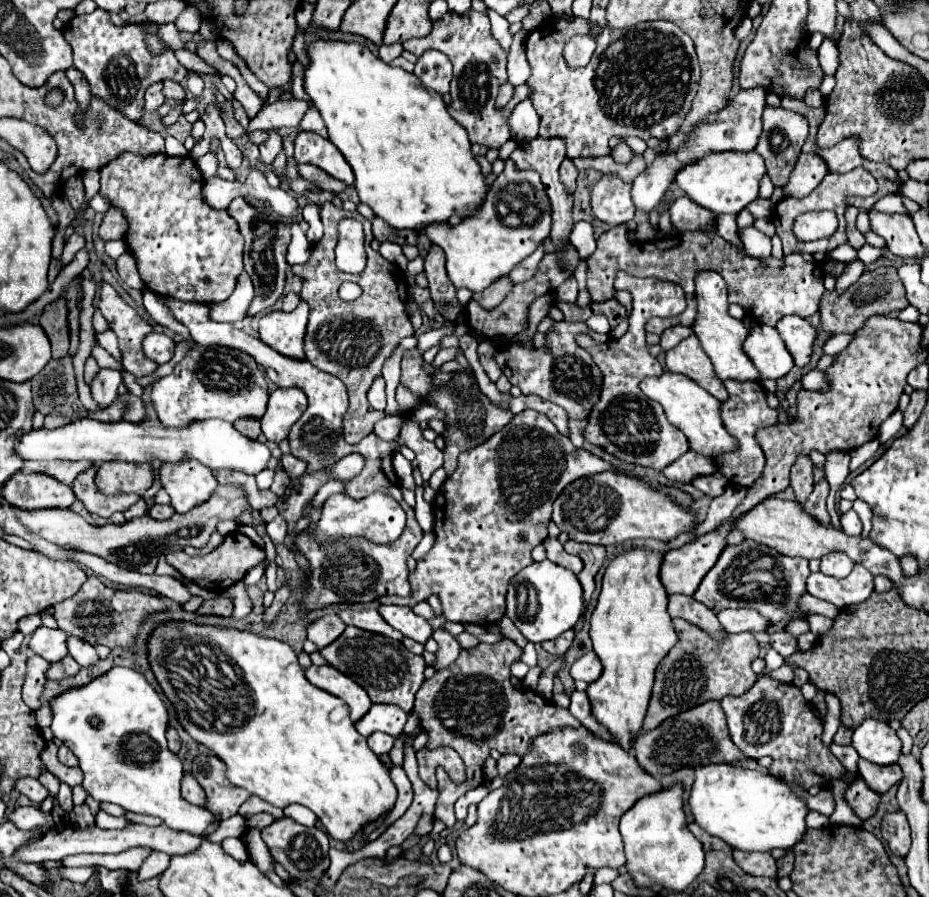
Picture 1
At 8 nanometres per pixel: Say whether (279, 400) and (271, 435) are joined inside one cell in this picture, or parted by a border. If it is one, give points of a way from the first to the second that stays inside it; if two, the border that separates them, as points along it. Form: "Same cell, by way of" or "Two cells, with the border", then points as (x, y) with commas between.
Same cell, by way of (273, 408)

